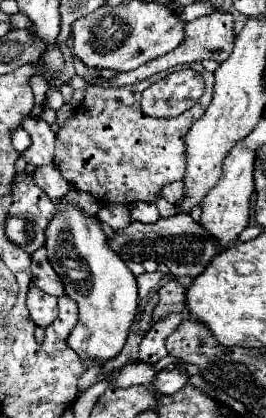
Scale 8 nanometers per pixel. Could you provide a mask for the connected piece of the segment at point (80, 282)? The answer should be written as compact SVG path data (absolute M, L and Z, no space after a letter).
M57 201L57 215L53 223L47 227L47 243L45 243L49 263L53 265L55 273L63 279L65 295L73 299L79 307L79 321L69 333L67 345L81 357L81 359L97 359L101 363L117 357L127 341L131 323L135 321L137 313L137 281L129 267L113 255L111 247L107 245L107 237L101 231L101 225L95 217L85 217L77 207L61 207Z

